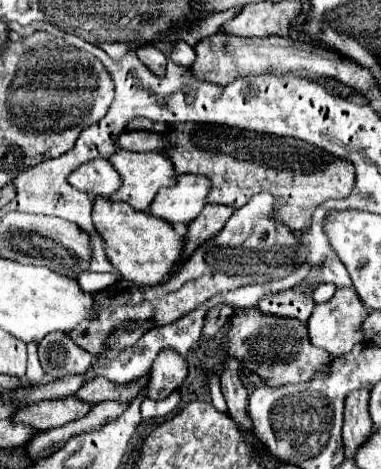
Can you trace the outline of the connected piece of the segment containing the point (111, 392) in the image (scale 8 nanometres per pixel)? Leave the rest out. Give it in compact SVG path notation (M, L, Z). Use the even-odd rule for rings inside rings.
M144 375L144 383L128 383L128 387L112 383L104 377L92 377L84 383L84 387L80 387L76 397L84 399L88 403L102 403L108 399L128 401L128 399L134 399L138 393L142 393L146 383L148 383L148 375Z

